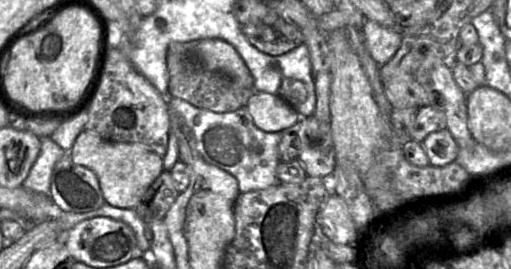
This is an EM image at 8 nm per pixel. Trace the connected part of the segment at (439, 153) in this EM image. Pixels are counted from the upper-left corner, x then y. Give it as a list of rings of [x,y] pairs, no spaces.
[[[447,128],[430,133],[422,142],[429,164],[441,167],[454,162],[460,146]]]

